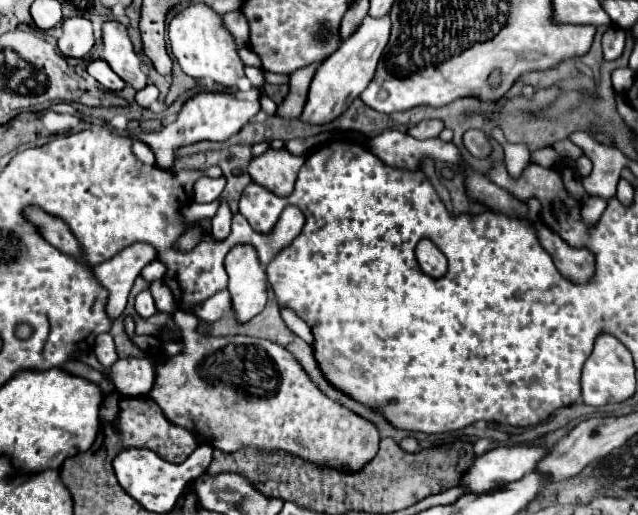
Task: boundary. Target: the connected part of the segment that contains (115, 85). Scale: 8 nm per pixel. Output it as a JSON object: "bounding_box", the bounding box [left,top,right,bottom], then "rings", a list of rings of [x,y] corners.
{"bounding_box":[87,60,125,90],"rings":[[[91,60],[87,64],[87,72],[107,90],[123,90],[125,88],[125,82],[109,68],[109,64],[105,64],[105,60]]]}

